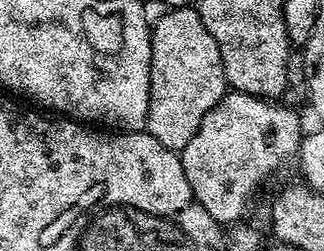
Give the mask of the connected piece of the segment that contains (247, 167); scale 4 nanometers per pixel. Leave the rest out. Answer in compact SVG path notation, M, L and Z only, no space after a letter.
M229 90L214 108L207 110L203 122L199 122L199 130L195 130L195 138L191 138L191 142L187 142L187 146L179 153L183 174L187 182L191 182L191 190L199 206L203 206L203 210L207 210L207 214L211 214L211 218L215 218L218 224L233 226L248 210L249 199L256 194L257 187L288 156L298 155L302 135L300 118L291 109L284 108L281 102L270 102L260 96Z

